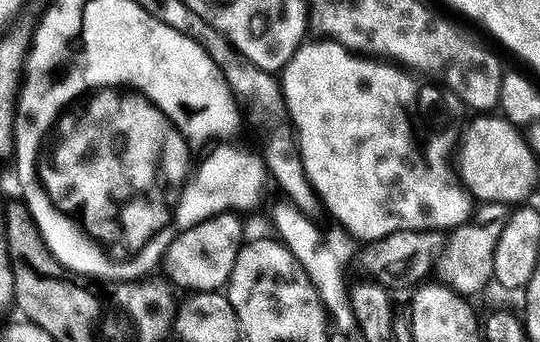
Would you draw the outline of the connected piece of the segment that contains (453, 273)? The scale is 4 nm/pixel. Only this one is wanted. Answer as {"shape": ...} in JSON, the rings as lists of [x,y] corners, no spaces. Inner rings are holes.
{"shape":[[[484,204],[475,211],[475,220],[463,226],[457,226],[443,239],[440,251],[435,256],[434,273],[443,285],[449,286],[456,293],[473,296],[487,282],[493,281],[494,248],[498,244],[498,236],[502,236],[506,210],[500,204]],[[476,221],[484,222],[476,222]]]}

